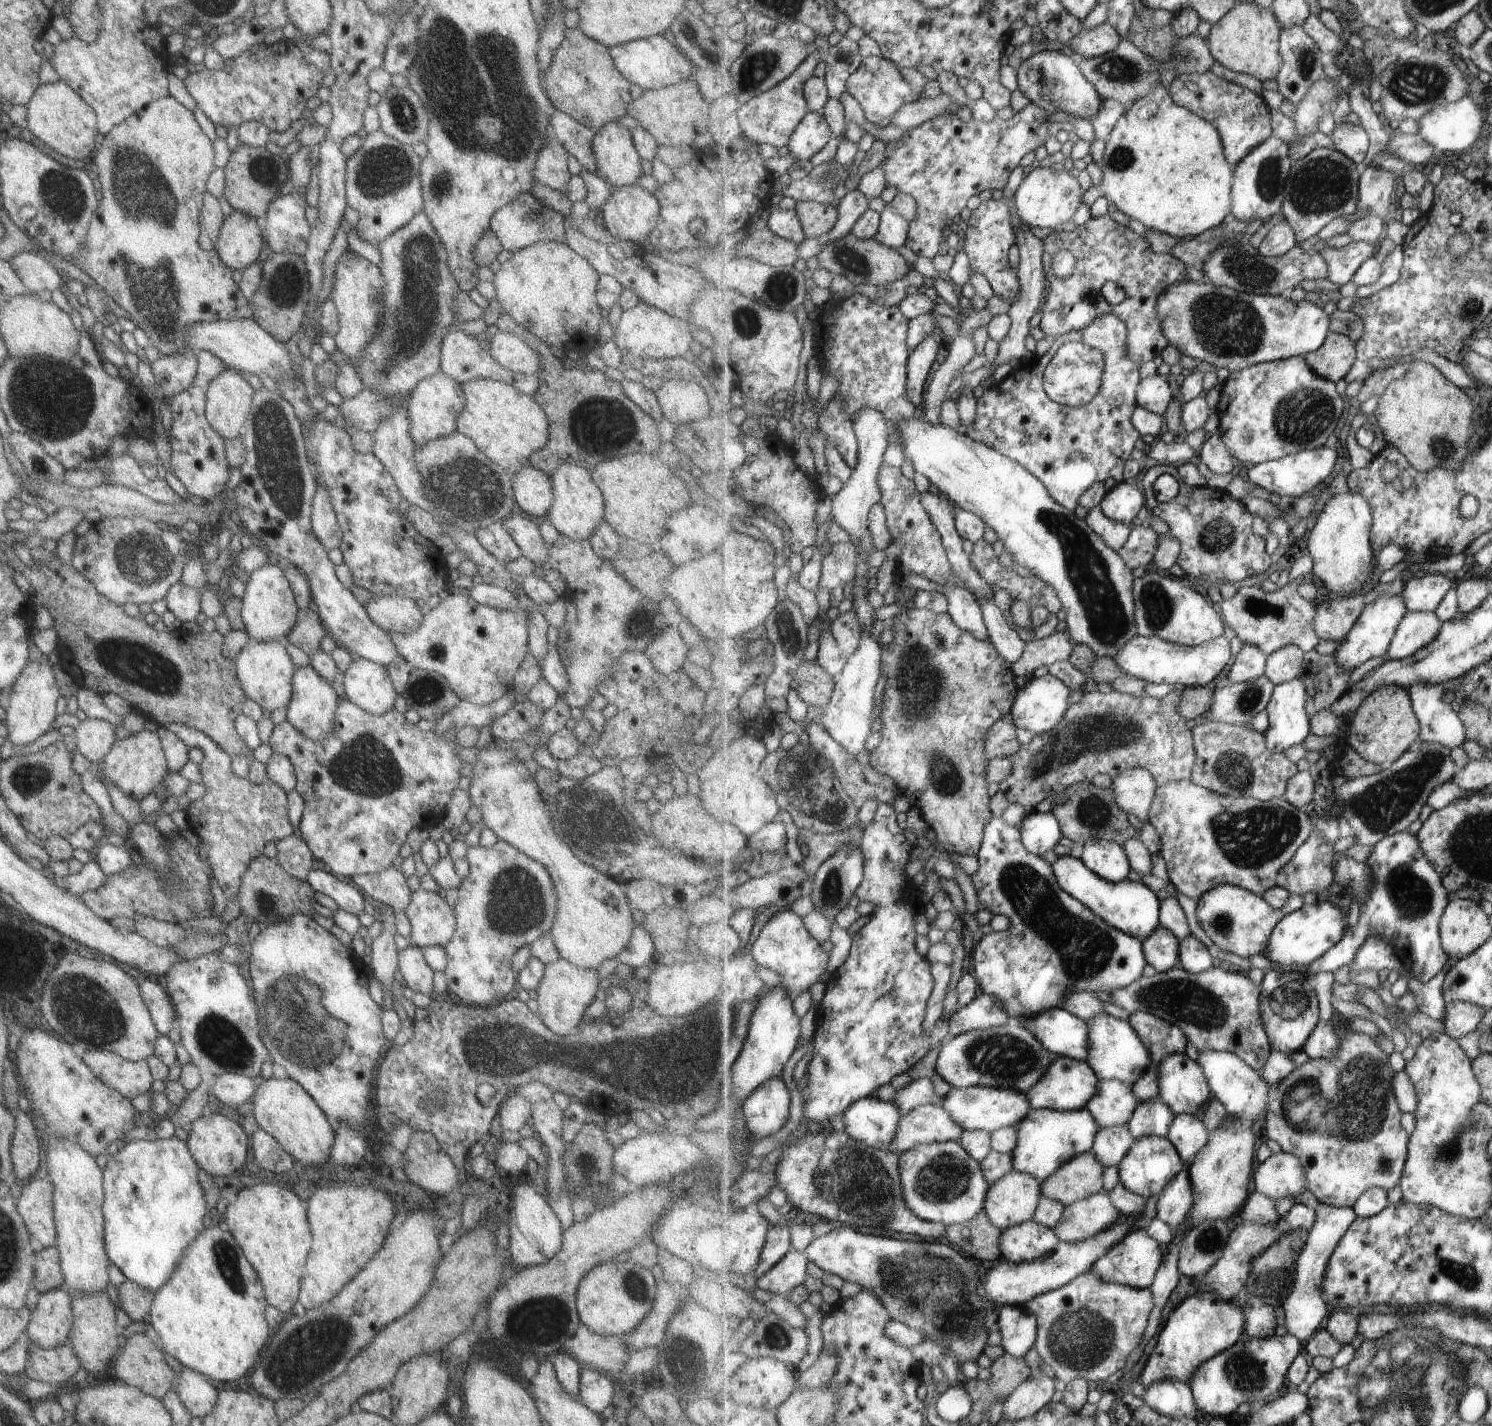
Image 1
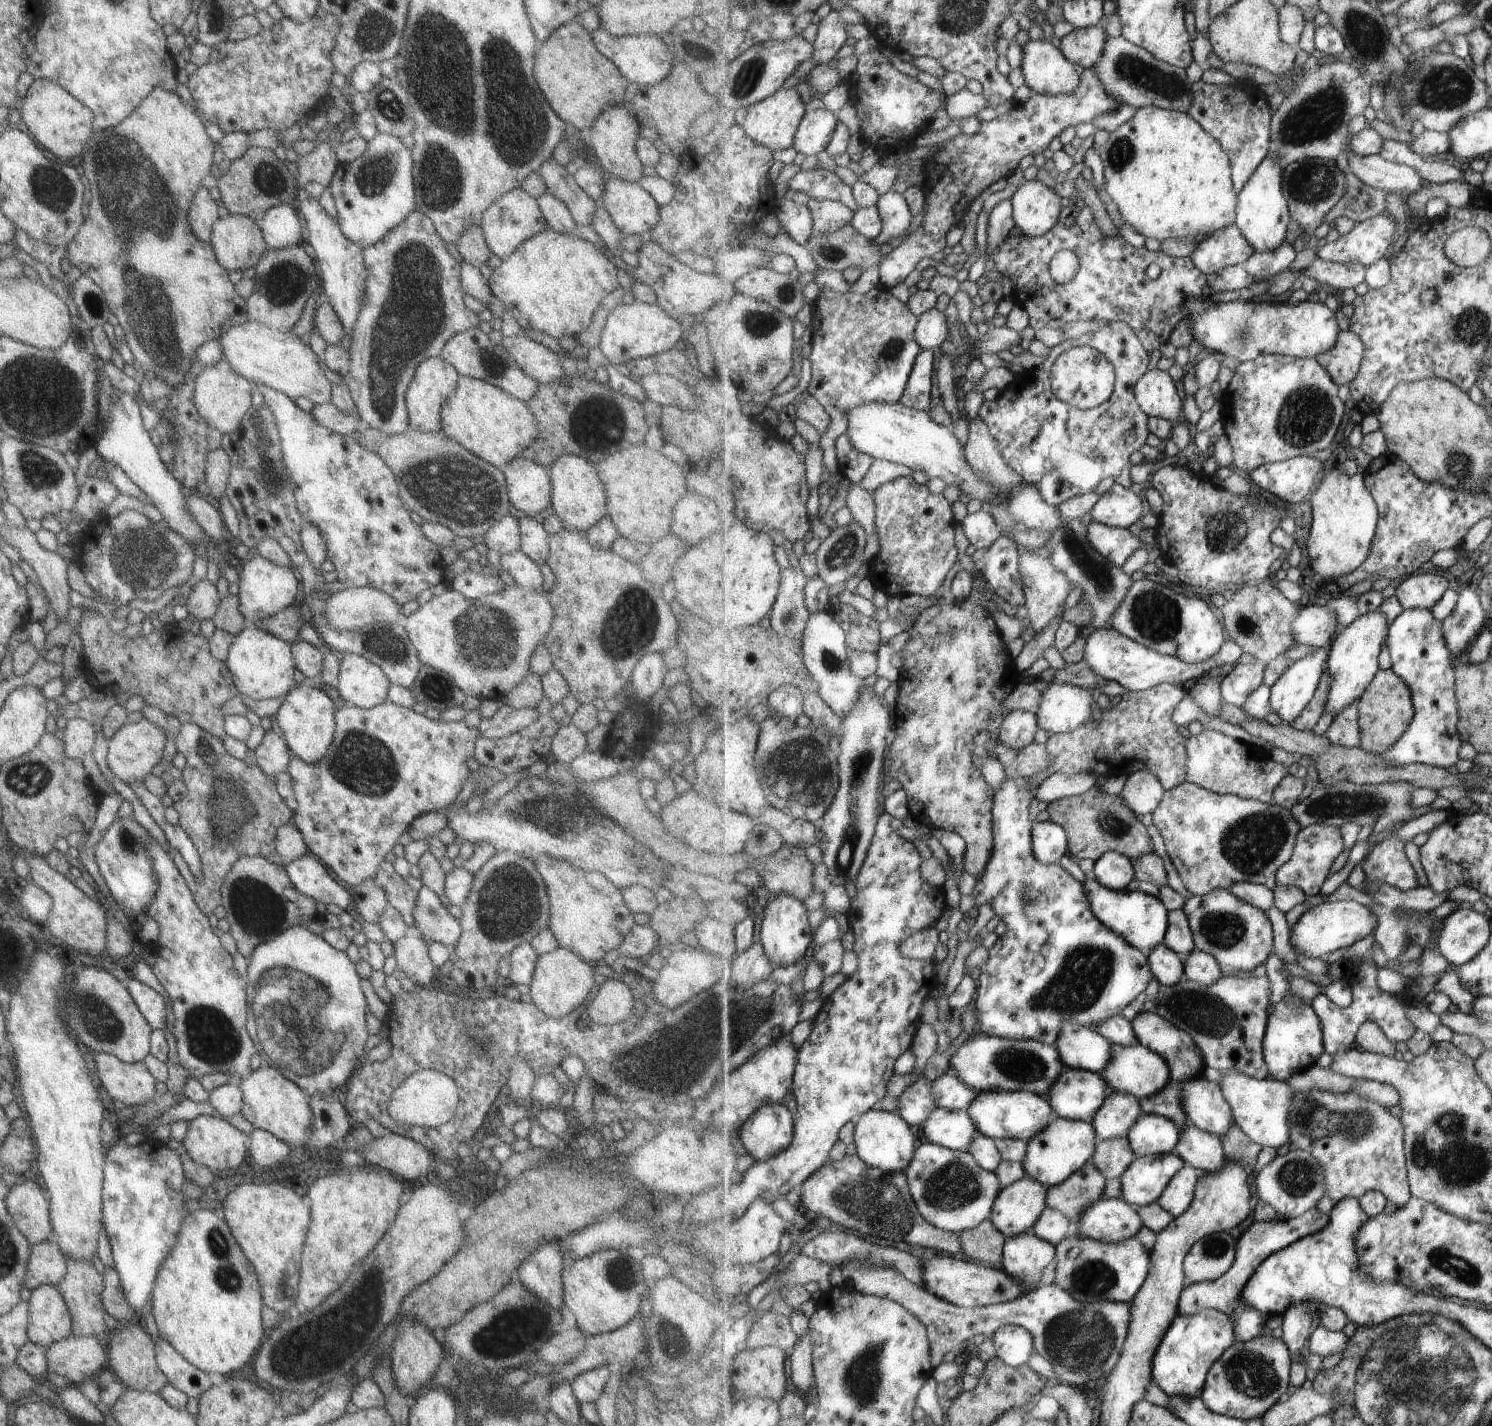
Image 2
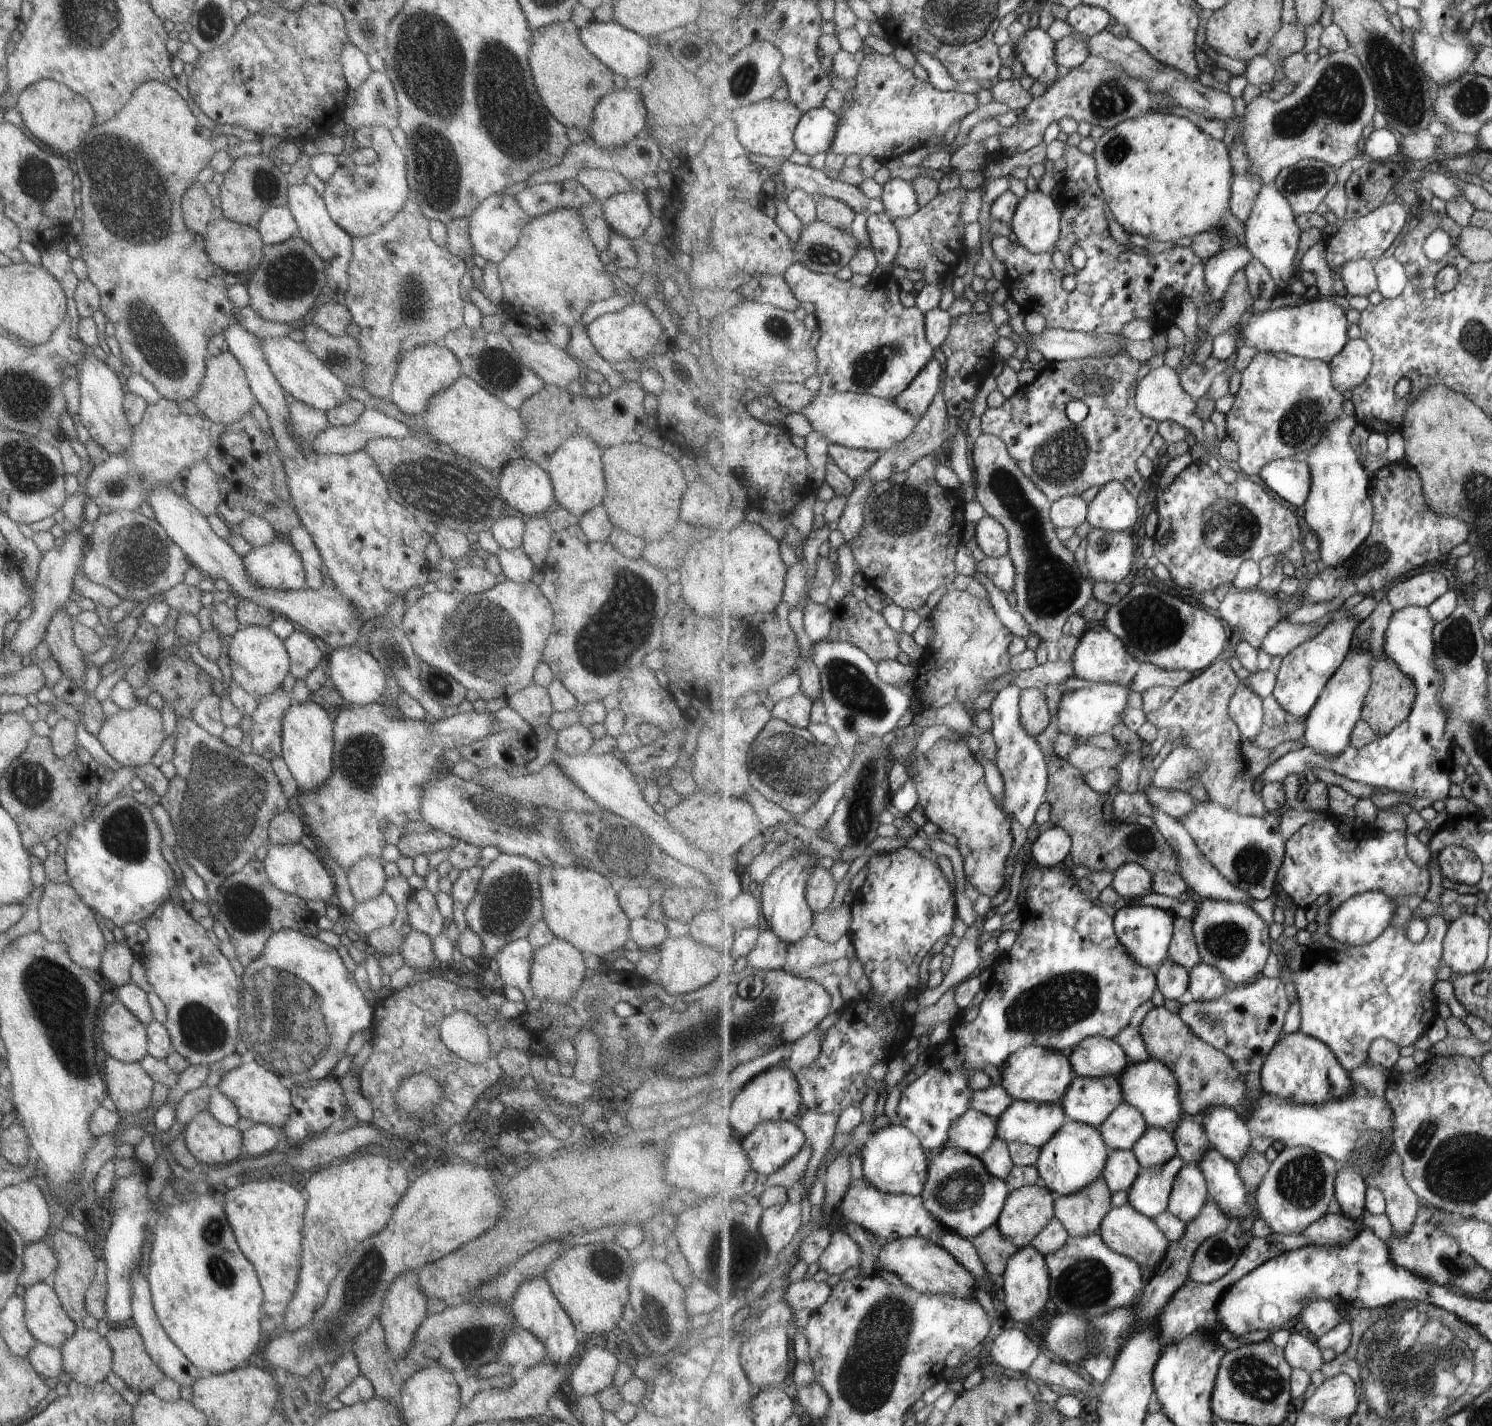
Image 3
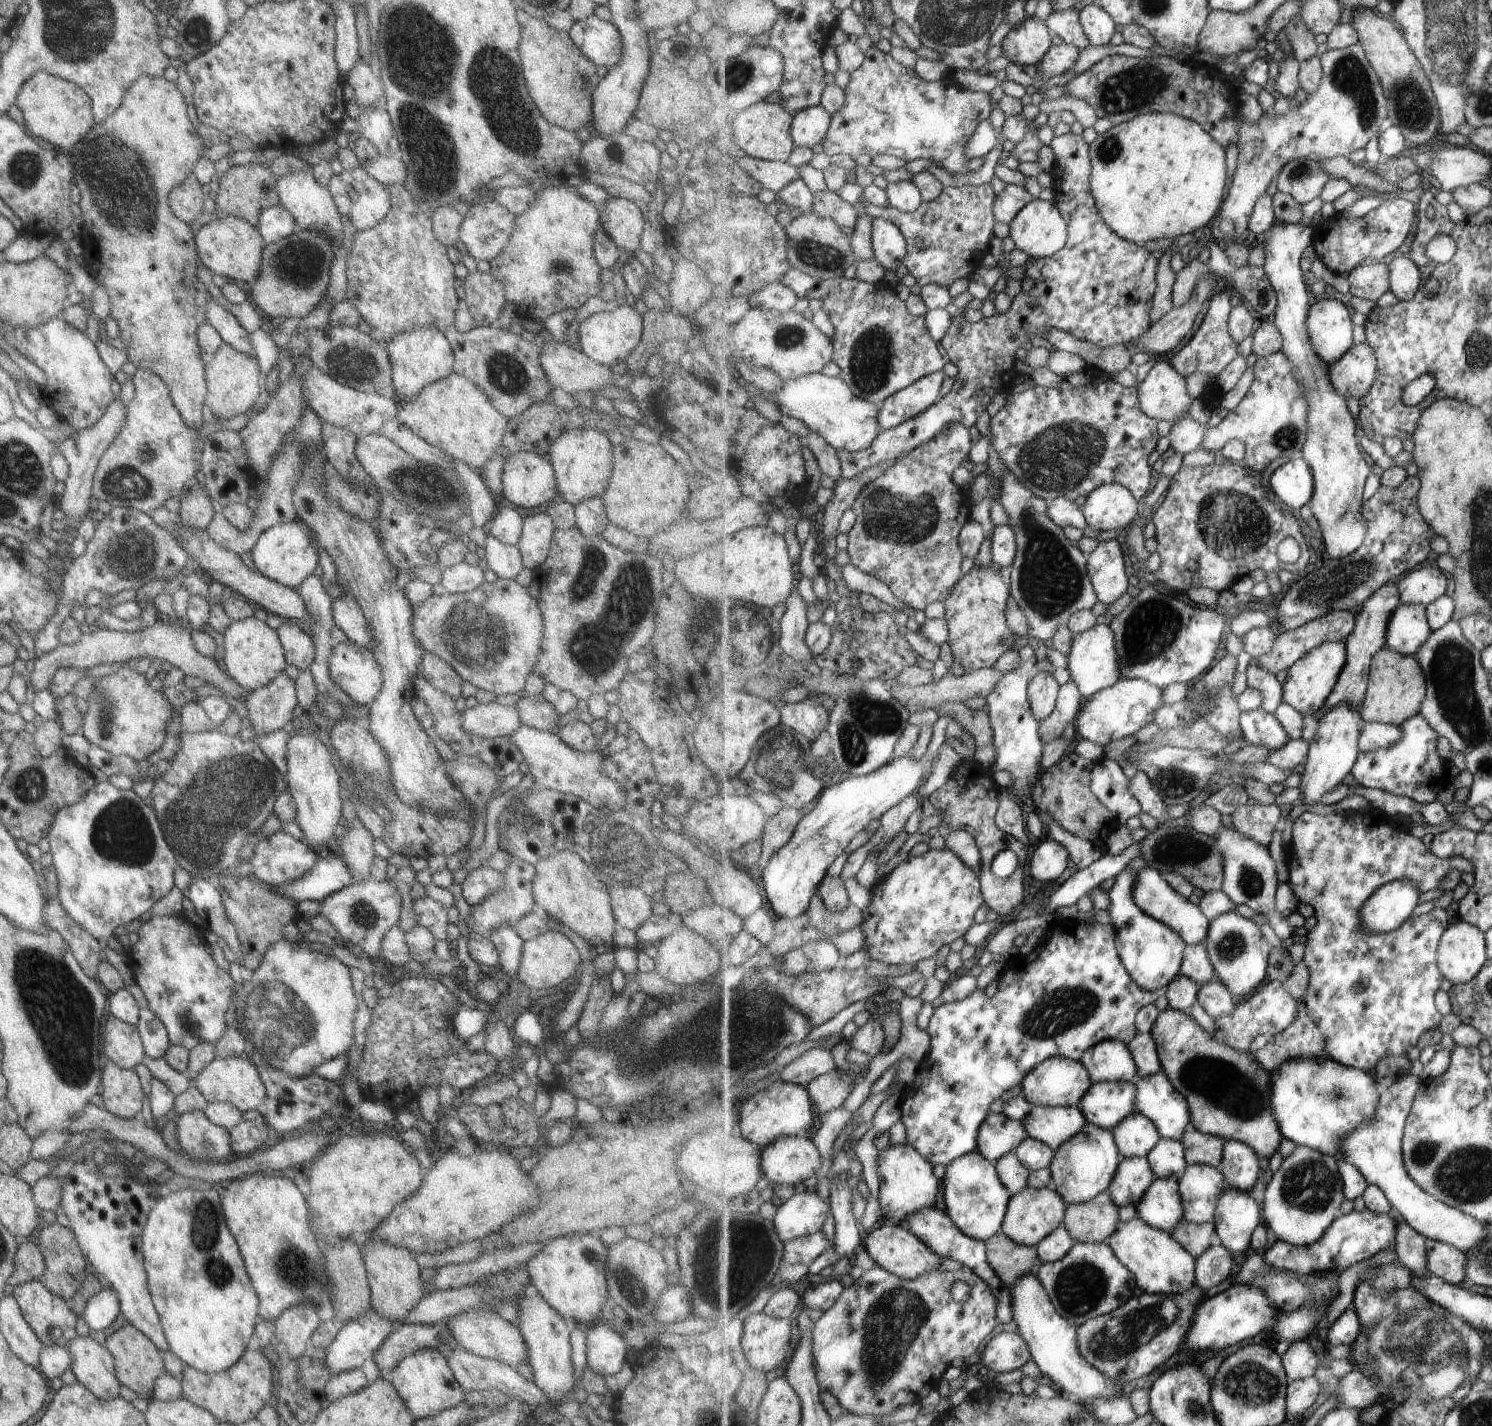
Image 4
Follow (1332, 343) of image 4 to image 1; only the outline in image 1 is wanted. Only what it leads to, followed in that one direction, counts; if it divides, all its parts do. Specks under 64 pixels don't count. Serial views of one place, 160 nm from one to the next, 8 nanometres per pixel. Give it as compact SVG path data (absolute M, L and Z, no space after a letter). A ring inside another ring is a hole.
M1187 279L1180 283L1170 284L1168 287L1165 287L1162 295L1159 296L1156 307L1158 315L1162 318L1162 329L1169 344L1177 348L1181 356L1195 358L1197 362L1208 362L1217 368L1227 368L1231 373L1269 361L1287 360L1291 357L1303 357L1304 355L1307 355L1308 352L1313 352L1314 350L1321 348L1325 339L1330 334L1329 322L1331 322L1331 318L1329 318L1329 315L1325 314L1325 310L1323 310L1321 306L1317 306L1317 304L1313 304L1313 302L1307 300L1301 300L1298 302L1288 301L1283 299L1280 295L1258 295L1255 293L1238 291L1225 285L1215 284L1211 280L1193 281Z

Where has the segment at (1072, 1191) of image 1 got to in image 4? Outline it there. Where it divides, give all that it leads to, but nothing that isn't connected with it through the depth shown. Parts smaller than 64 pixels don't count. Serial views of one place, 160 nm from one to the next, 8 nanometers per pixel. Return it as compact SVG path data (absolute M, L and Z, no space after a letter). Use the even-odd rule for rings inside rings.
M1108 1190L1087 1202L1068 1205L1064 1220L1071 1236L1082 1243L1106 1241L1120 1222L1118 1204Z

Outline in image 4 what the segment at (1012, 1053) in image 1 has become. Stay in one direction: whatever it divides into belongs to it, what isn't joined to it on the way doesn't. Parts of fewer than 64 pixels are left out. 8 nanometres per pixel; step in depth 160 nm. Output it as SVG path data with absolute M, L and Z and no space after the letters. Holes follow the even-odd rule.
M1063 1056L1048 1058L1025 1075L1021 1094L1034 1105L1050 1107L1079 1106L1080 1100L1093 1086L1092 1076L1081 1061L1074 1061Z

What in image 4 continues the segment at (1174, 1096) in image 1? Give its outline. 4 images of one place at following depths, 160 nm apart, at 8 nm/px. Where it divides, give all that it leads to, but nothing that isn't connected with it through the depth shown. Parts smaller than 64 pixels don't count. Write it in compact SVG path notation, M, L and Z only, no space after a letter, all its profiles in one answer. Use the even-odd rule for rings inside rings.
M1224 1139L1223 1158L1220 1164L1226 1184L1245 1192L1255 1186L1261 1172L1257 1151L1245 1141Z

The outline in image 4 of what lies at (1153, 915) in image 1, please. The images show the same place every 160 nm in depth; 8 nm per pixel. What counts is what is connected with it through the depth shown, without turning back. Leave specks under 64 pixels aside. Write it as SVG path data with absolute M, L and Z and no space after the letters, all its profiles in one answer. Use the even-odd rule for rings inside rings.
M1125 870L1116 876L1114 885L1108 892L1111 902L1110 922L1116 930L1116 947L1121 960L1124 961L1125 968L1133 980L1150 991L1166 990L1181 973L1186 942L1175 929L1143 912L1137 906L1133 898L1133 889L1139 875L1140 870L1138 872Z

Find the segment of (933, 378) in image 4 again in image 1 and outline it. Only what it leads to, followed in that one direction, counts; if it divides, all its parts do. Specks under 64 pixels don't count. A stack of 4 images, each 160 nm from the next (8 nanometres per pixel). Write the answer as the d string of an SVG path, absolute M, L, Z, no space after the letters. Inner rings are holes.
M927 335L925 340L910 352L908 358L908 397L920 409L924 404L925 388L928 388L927 380L931 368L939 358L939 350L941 346L937 342L937 337Z

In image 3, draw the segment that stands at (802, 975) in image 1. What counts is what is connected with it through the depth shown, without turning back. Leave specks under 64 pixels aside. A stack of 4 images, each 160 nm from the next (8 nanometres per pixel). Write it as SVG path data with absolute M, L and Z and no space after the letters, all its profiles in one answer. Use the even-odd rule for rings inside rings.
M807 852L790 857L756 889L760 896L764 926L775 932L788 945L796 945L813 932L815 912L809 906L806 888L810 872L817 863Z

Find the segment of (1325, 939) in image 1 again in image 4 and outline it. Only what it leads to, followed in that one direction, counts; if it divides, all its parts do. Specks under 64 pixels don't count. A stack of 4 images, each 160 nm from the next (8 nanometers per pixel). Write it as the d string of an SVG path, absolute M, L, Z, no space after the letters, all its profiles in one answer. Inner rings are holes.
M1411 880L1393 881L1378 888L1360 910L1365 933L1392 933L1411 920L1421 892Z

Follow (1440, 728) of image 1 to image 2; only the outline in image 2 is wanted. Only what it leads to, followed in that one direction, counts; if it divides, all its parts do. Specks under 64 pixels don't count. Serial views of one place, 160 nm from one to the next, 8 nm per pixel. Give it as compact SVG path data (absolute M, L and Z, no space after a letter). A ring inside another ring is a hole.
M1404 609L1389 627L1387 646L1391 656L1391 668L1412 689L1414 704L1413 722L1408 731L1393 745L1393 748L1381 753L1392 762L1392 765L1422 764L1453 769L1454 764L1459 762L1463 740L1458 731L1460 712L1455 690L1456 670L1443 625L1443 621L1439 620L1432 610Z

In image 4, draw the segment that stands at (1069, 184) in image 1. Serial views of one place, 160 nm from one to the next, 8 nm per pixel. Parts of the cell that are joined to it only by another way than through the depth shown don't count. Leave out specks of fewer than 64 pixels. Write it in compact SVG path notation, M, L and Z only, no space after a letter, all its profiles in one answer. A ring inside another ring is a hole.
M1033 199L1010 222L1010 234L1014 246L1023 251L1029 258L1044 259L1059 252L1068 243L1068 222L1056 203Z

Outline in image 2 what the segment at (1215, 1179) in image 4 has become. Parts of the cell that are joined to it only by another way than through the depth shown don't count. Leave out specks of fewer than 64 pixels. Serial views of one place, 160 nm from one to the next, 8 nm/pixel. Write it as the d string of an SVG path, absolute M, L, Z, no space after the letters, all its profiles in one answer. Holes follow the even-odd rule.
M1192 1164L1186 1165L1175 1176L1163 1191L1158 1203L1176 1219L1184 1214L1193 1202L1197 1183L1205 1172L1196 1169Z

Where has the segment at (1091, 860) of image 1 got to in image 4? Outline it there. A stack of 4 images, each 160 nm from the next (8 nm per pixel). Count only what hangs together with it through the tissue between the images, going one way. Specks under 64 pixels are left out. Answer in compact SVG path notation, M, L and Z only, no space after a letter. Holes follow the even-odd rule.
M1145 866L1140 870L1140 875L1136 878L1135 888L1133 889L1133 898L1143 912L1154 916L1157 920L1163 921L1172 929L1175 929L1184 937L1186 943L1196 945L1204 943L1207 938L1212 920L1205 916L1200 905L1191 904L1187 898L1178 893L1157 869Z

